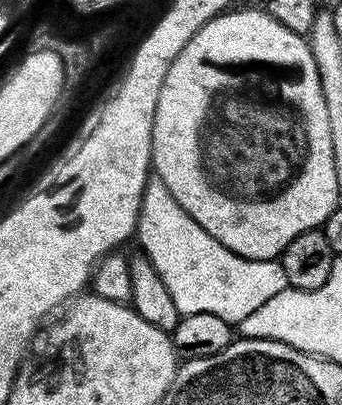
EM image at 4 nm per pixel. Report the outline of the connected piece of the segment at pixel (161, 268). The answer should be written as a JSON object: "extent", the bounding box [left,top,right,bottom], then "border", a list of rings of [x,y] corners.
{"extent":[135,180,289,325],"border":[[[151,180],[146,186],[135,234],[152,265],[151,270],[168,289],[181,316],[208,313],[225,323],[240,325],[269,298],[289,288],[279,260],[241,258],[220,245],[188,217],[161,180]]]}

